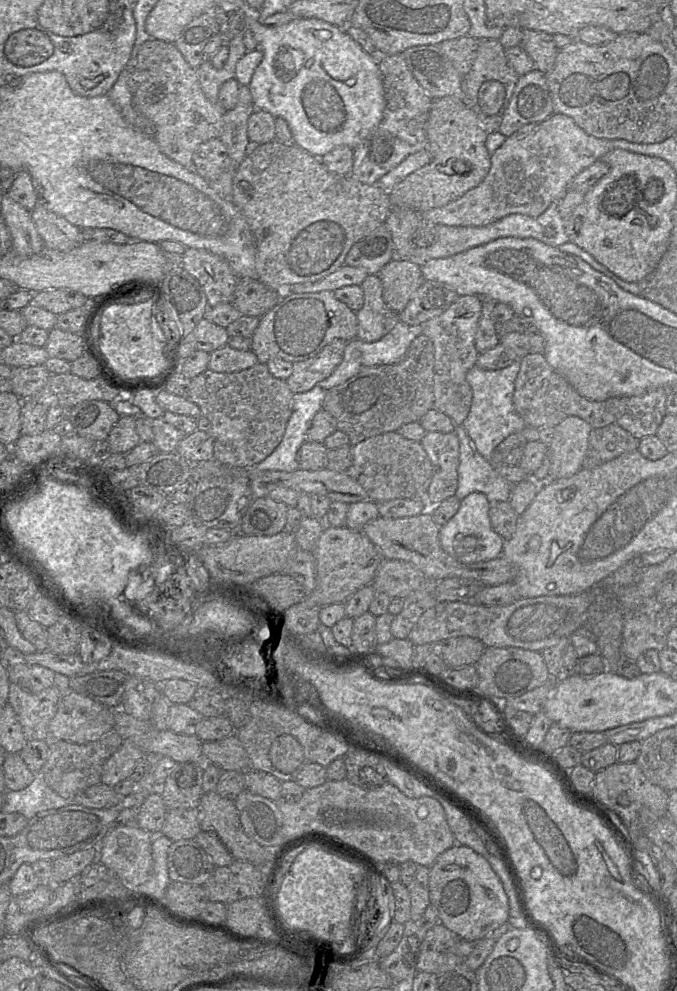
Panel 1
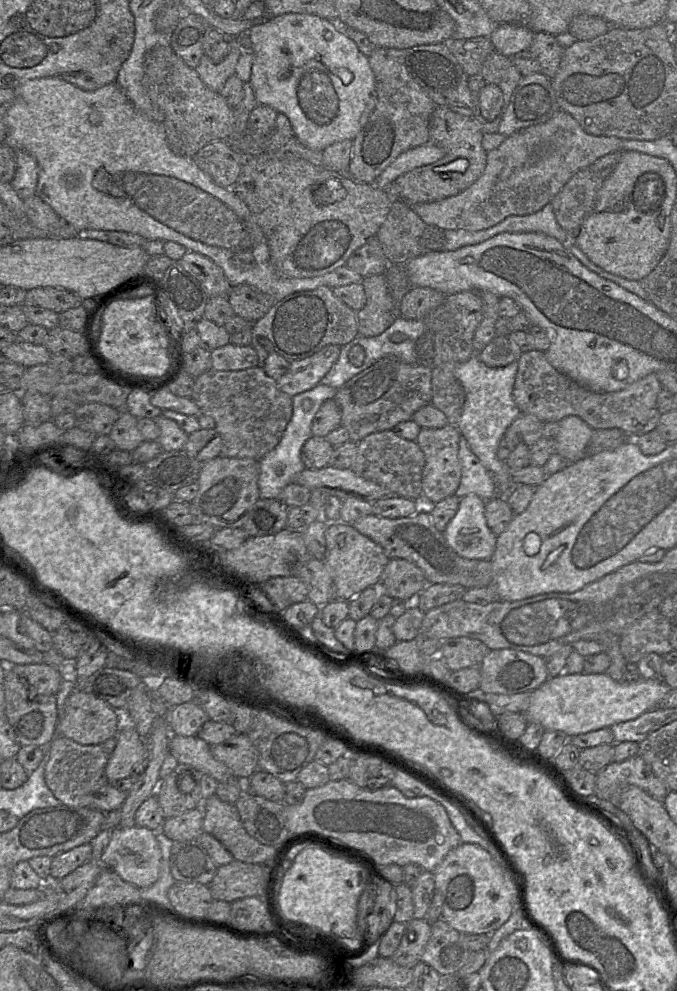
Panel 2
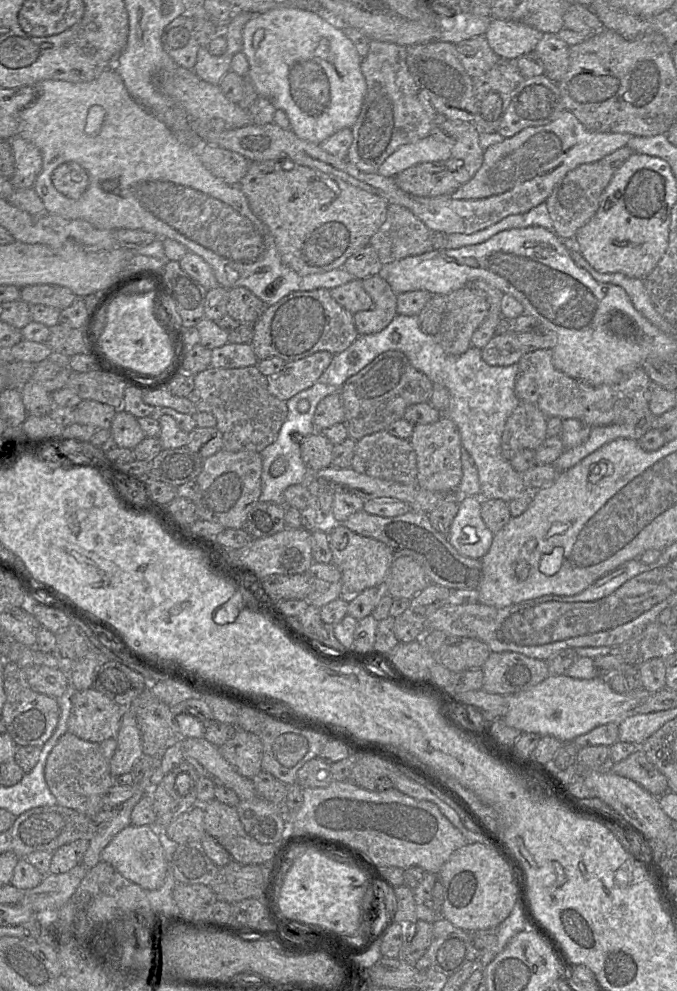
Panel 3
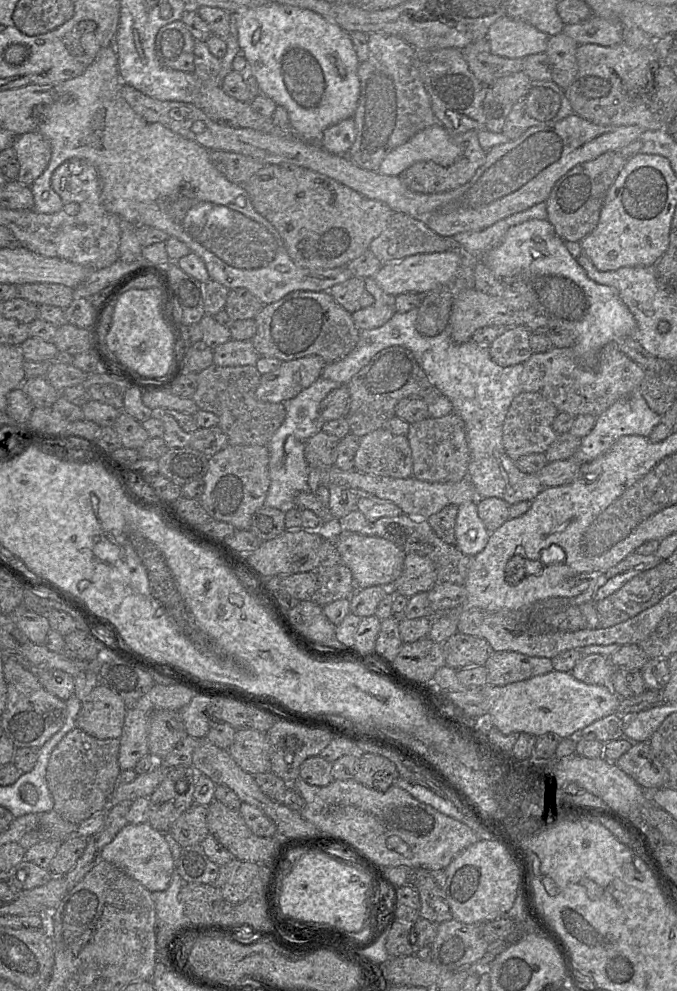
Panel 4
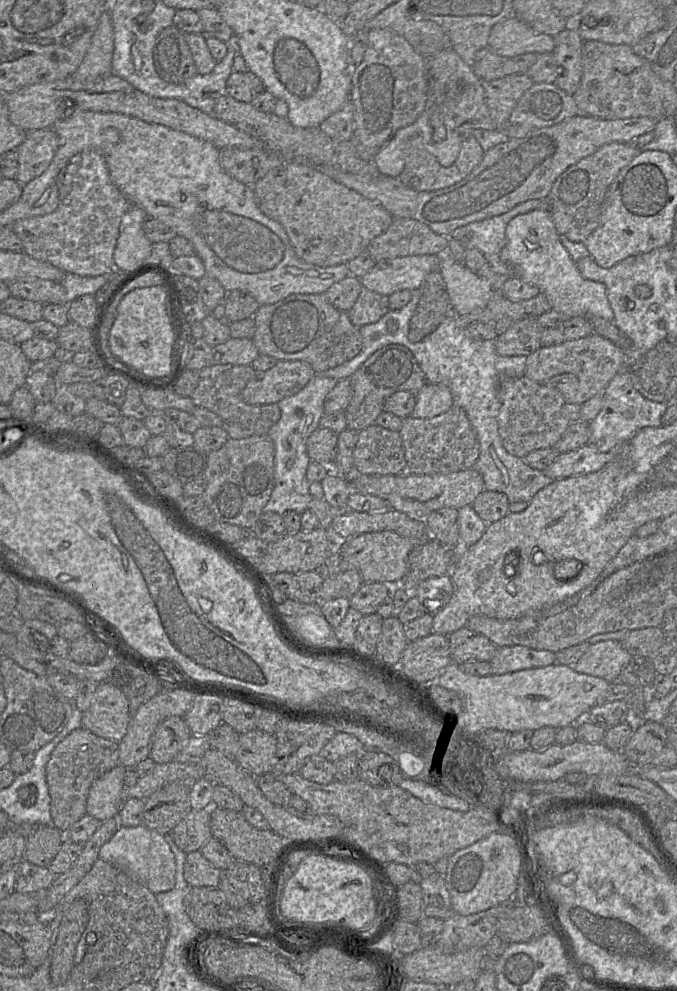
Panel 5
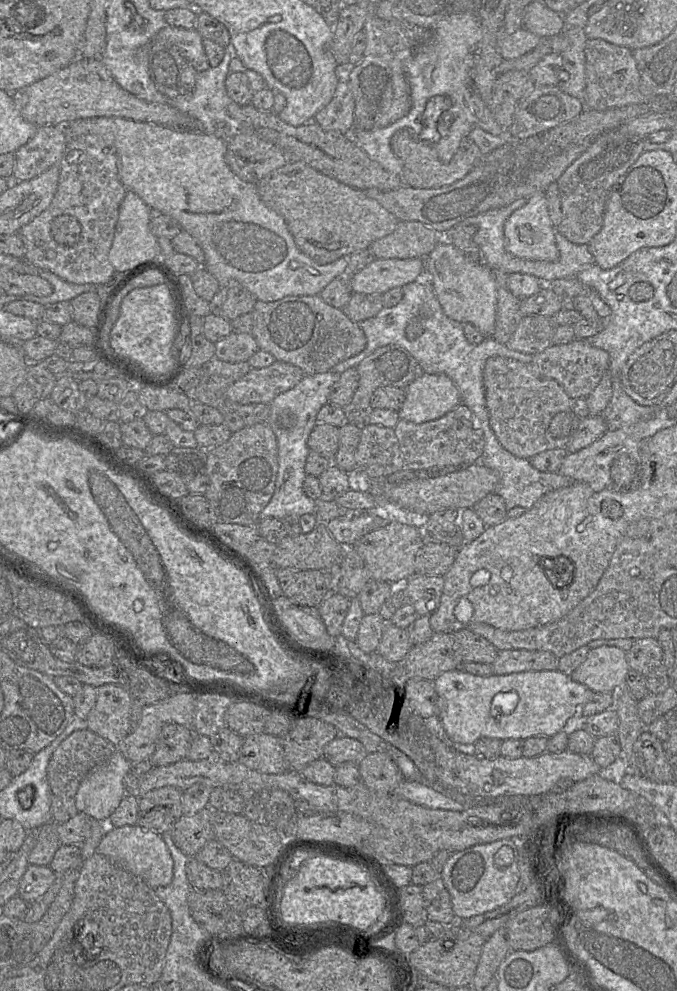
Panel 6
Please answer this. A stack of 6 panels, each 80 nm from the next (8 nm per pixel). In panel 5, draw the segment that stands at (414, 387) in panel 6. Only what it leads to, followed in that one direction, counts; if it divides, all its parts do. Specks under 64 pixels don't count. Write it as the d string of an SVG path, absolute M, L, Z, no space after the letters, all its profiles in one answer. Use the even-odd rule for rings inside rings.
M426 382L415 394L416 404L411 413L411 417L430 419L450 410L455 404L450 390L441 384Z

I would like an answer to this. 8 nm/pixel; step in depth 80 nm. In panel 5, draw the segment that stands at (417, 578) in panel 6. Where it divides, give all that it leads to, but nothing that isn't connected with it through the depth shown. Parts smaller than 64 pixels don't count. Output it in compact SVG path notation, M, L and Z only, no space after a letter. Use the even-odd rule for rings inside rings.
M450 575L432 577L418 584L411 591L424 608L424 614L431 616L440 612L449 602L453 594L453 583Z

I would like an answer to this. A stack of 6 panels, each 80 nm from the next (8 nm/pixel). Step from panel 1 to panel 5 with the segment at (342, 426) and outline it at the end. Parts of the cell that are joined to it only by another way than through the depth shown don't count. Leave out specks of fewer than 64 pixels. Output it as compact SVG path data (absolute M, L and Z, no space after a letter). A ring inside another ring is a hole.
M389 344L375 351L350 377L352 399L345 410L347 428L357 432L375 424L384 401L397 391L416 394L426 383L425 374L411 351L402 344Z

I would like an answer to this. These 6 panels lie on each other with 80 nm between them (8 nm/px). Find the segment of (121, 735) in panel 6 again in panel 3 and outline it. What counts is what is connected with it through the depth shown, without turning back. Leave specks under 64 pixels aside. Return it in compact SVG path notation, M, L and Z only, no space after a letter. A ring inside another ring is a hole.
M89 688L76 691L67 722L67 732L88 742L116 738L123 708L104 694Z

